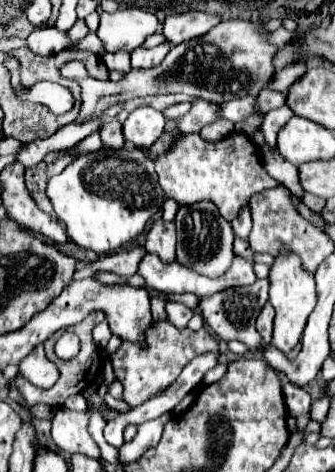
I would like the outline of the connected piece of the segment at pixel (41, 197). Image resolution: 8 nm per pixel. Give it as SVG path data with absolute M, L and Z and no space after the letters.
M64 156L64 158L60 158L54 164L42 164L40 162L40 164L32 166L32 168L26 168L26 186L30 190L30 196L36 200L36 204L40 206L40 210L48 212L50 216L54 216L52 214L54 210L50 210L50 200L46 198L46 192L44 192L46 190L46 182L54 174L60 174L64 170L64 166L68 166L70 160L74 160L74 158L76 156Z

